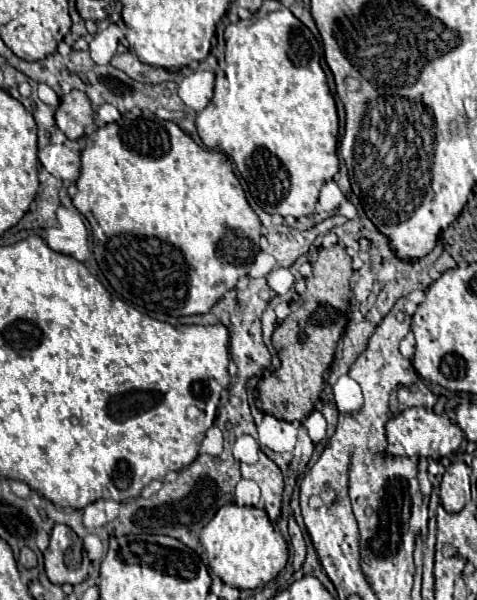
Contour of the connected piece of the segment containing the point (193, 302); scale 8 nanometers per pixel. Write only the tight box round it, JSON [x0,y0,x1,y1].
[72,111,262,317]

